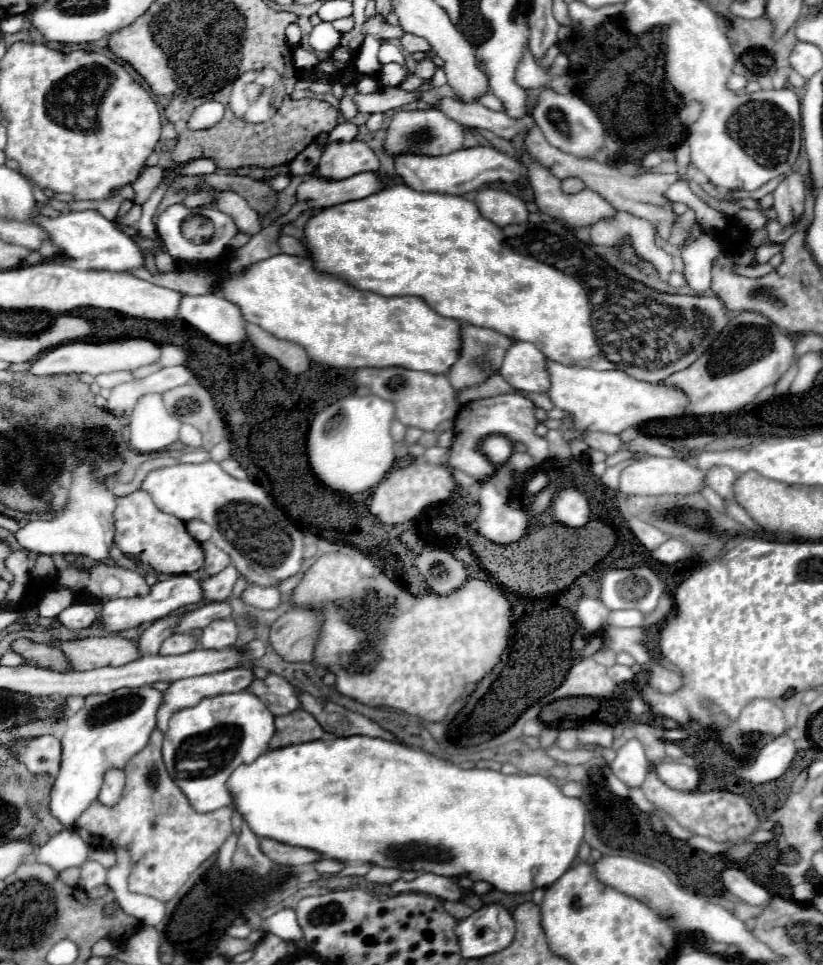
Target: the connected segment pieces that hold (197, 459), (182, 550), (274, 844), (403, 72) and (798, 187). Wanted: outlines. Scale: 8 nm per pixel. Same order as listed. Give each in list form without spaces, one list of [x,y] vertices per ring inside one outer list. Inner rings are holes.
[[[190,451],[190,453],[184,453],[180,457],[182,463],[202,463],[202,461],[208,461],[208,459],[210,459],[208,451]]]
[[[134,491],[116,499],[114,509],[114,543],[122,553],[134,555],[138,561],[150,565],[156,573],[180,575],[198,571],[204,565],[204,551],[200,543],[186,531],[186,525],[164,511],[160,511],[146,491]]]
[[[260,839],[260,847],[262,847],[262,853],[278,865],[306,865],[306,863],[314,863],[322,859],[318,853],[310,849],[284,845],[274,839]]]
[[[400,63],[382,65],[382,71],[380,71],[382,87],[398,87],[406,77],[408,77],[408,69],[402,67]]]
[[[792,171],[774,189],[774,209],[778,213],[778,223],[788,225],[804,213],[806,183],[802,173]]]

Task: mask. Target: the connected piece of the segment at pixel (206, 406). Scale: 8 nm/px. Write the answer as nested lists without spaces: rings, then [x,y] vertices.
[[[196,377],[194,383],[174,387],[162,395],[164,405],[170,413],[178,415],[182,423],[190,423],[200,429],[204,437],[204,449],[220,443],[226,437],[226,423],[216,407],[212,395],[202,387]]]

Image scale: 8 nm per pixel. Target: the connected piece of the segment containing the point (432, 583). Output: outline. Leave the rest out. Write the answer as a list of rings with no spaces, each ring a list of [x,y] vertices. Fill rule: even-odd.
[[[428,547],[422,553],[418,553],[414,557],[414,567],[416,567],[418,573],[422,573],[426,577],[428,587],[438,595],[448,595],[448,593],[456,591],[460,585],[464,585],[468,581],[468,573],[470,573],[466,561],[456,559],[450,551],[444,551],[444,549],[438,549],[438,547]]]

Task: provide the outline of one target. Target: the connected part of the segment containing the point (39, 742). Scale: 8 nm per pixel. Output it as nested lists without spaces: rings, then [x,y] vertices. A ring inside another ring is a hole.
[[[42,735],[26,745],[24,753],[20,753],[20,761],[28,767],[30,773],[42,775],[48,773],[52,777],[58,775],[60,765],[60,741],[54,735]]]

